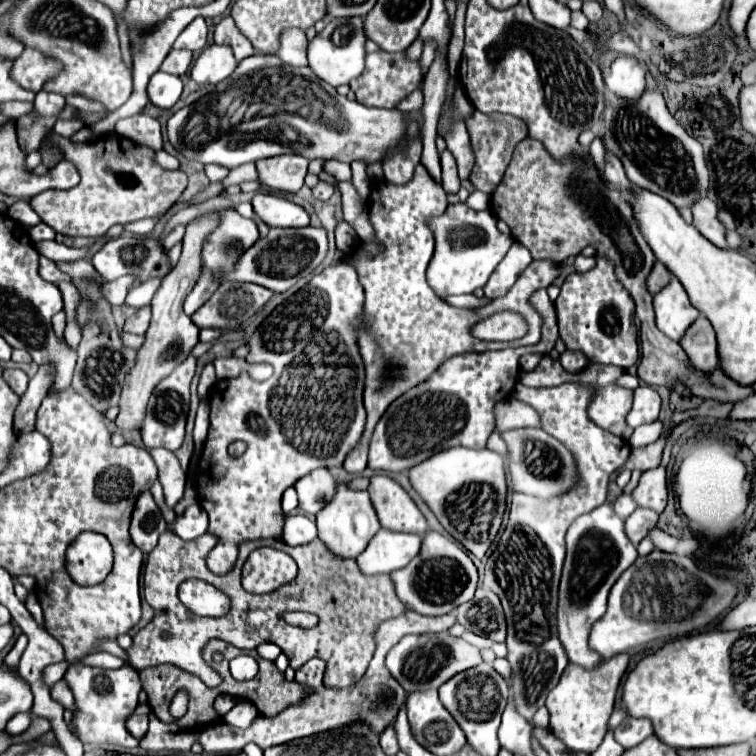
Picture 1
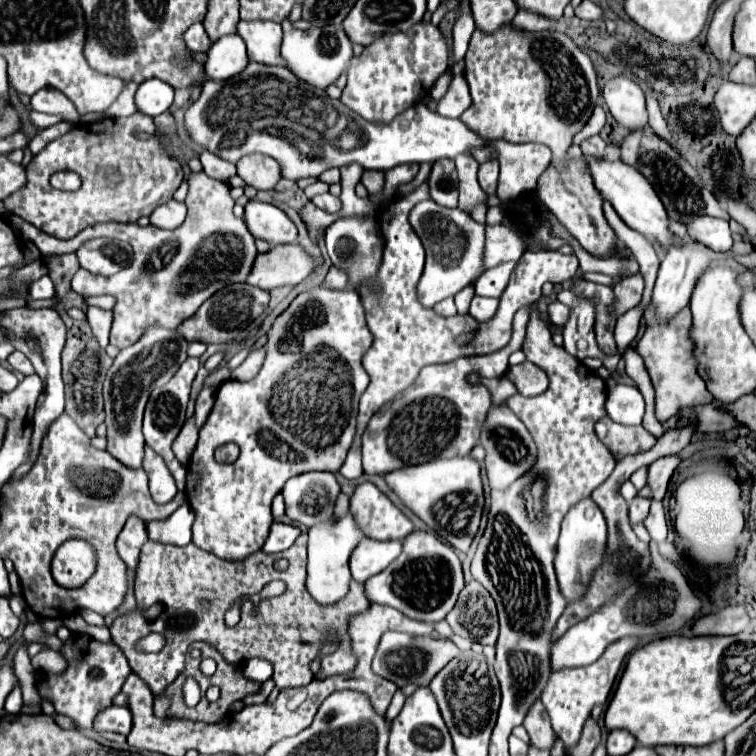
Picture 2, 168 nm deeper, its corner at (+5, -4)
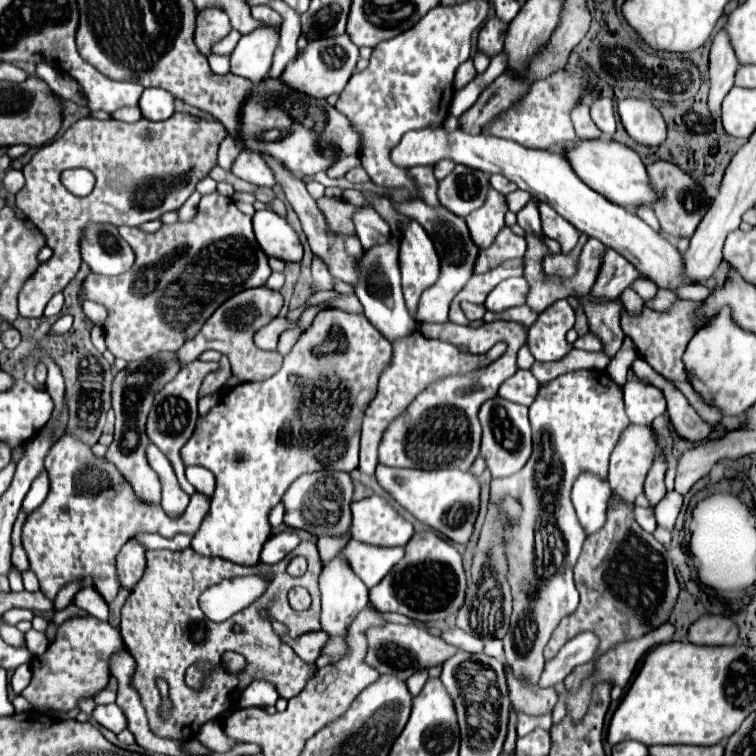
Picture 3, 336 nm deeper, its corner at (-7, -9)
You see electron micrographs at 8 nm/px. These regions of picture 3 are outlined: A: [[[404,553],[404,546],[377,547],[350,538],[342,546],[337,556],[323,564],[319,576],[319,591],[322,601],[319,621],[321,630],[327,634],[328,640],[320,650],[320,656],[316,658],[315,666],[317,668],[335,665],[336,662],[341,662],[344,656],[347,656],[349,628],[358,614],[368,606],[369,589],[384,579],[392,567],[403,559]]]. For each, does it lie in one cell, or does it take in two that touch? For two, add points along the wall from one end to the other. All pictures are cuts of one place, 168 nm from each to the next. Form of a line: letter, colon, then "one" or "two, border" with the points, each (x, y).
A: two, border (337, 556), (346, 563), (368, 589)

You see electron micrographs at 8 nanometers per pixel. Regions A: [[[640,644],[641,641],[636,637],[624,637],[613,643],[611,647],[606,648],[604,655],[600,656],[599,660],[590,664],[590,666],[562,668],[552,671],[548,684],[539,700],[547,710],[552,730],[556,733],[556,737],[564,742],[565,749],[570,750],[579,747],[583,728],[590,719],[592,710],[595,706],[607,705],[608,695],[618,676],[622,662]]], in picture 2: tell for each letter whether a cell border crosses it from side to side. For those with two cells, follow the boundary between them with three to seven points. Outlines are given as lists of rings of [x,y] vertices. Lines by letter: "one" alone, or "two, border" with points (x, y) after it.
A: one

